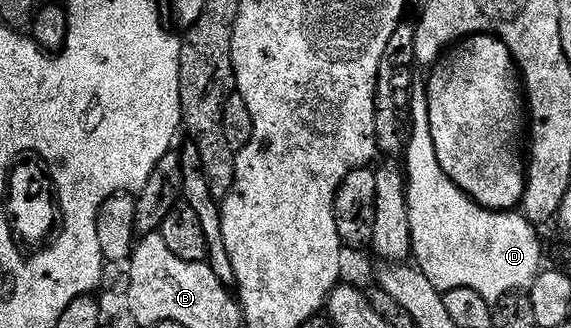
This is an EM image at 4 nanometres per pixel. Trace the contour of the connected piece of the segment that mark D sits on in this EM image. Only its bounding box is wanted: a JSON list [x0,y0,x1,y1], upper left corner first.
[405,83,544,303]

